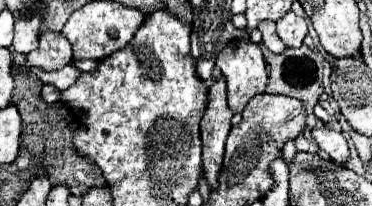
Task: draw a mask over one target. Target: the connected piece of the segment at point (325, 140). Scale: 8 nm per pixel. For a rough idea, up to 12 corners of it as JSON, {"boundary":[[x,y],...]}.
{"boundary":[[323,126],[311,136],[335,164],[343,166],[349,146],[341,132]]}

